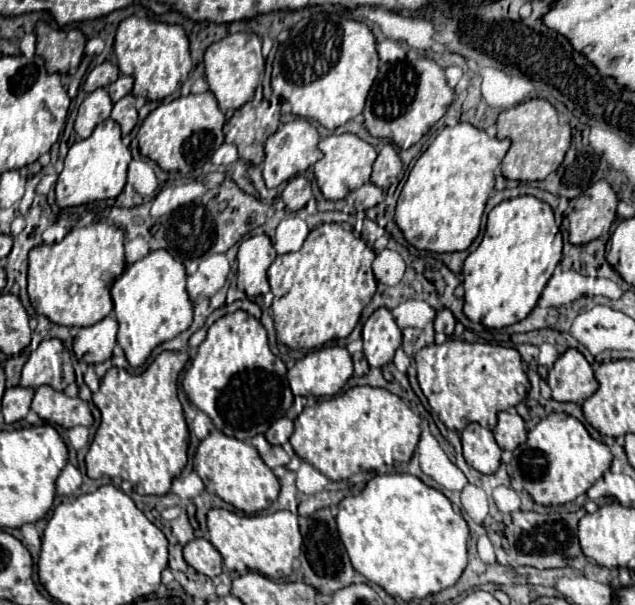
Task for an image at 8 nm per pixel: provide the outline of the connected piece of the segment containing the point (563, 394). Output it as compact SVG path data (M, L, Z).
M567 349L555 365L549 369L547 383L555 401L581 403L591 397L599 383L593 377L593 369L577 349Z

